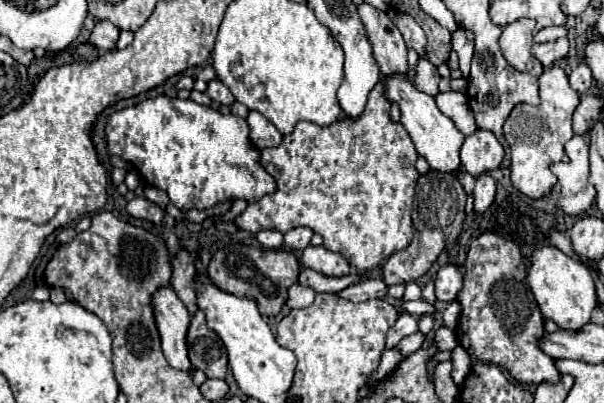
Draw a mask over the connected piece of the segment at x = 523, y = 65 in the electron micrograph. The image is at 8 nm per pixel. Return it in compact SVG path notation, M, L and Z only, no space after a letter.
M519 19L519 21L503 27L499 47L501 47L501 53L507 59L507 63L517 71L531 69L533 29L535 29L535 21L531 21L531 19Z

